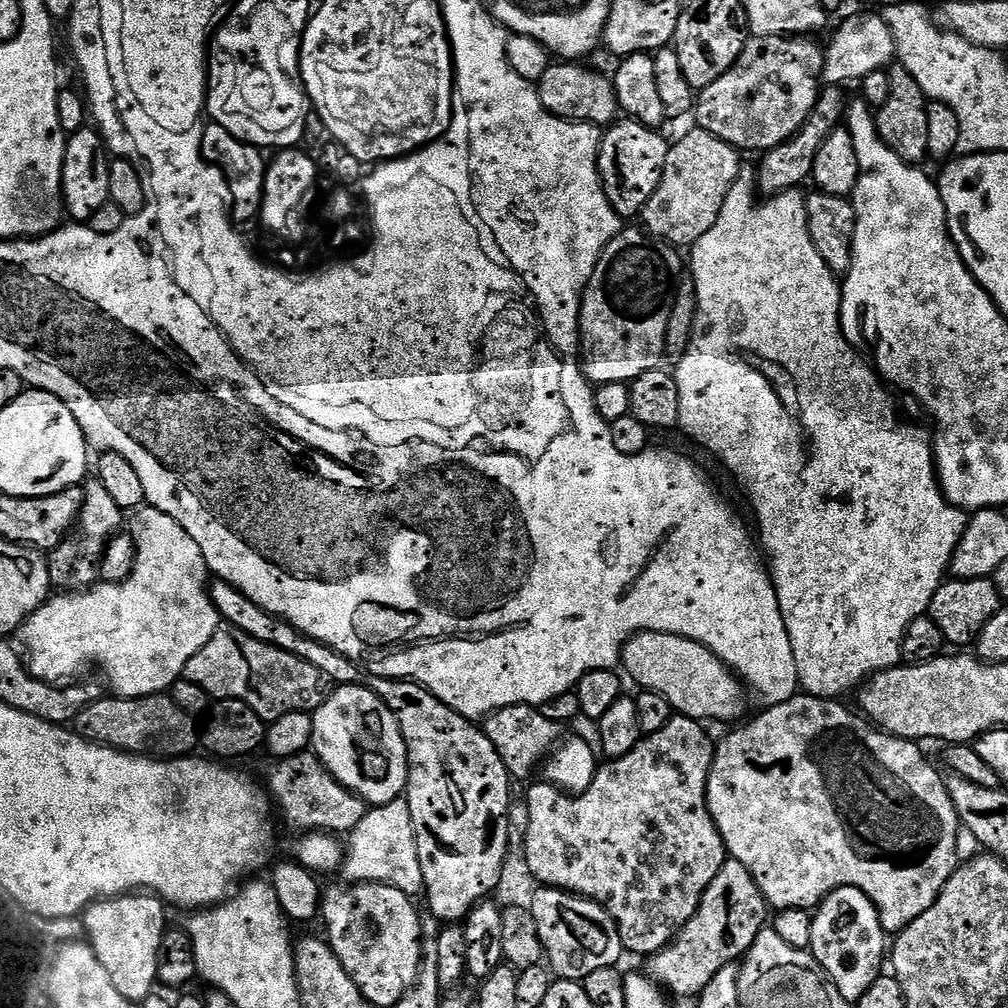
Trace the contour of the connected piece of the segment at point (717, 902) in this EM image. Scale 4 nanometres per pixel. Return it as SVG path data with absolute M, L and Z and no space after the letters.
M725 859L722 870L718 870L714 882L710 882L702 894L702 902L694 918L682 926L680 933L663 950L647 957L647 975L673 997L699 997L722 966L736 964L745 956L754 938L758 938L765 928L769 916L768 903L764 901L762 890L758 890L758 882L750 878L750 870L746 870L742 862Z

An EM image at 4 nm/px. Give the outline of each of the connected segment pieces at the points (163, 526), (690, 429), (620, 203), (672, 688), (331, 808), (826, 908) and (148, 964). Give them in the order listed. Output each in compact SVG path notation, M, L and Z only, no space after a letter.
M144 506L133 516L136 517L133 520L131 517L130 531L136 543L136 561L134 562L134 570L128 580L123 580L121 584L97 582L91 588L85 588L79 592L64 592L63 594L53 595L39 610L33 612L20 625L18 637L20 636L21 645L19 644L19 647L26 657L29 672L37 680L59 685L63 681L60 680L63 676L76 676L79 672L86 671L87 668L96 667L104 671L104 676L108 679L109 686L112 687L110 689L111 695L119 696L121 700L129 700L139 696L159 696L167 693L173 682L183 677L186 662L190 662L190 658L194 658L194 654L198 654L198 650L202 650L202 646L206 646L206 642L210 642L210 638L215 634L217 628L221 627L220 615L217 614L216 608L212 604L212 593L209 584L210 573L206 562L202 558L202 550L198 550L198 542L194 542L194 538L190 538L190 534L186 534L186 530L182 530L182 526L178 526L178 522L174 522L174 518L170 518L170 514L162 514L162 510Z
M748 170L741 171L737 176L734 186L730 186L730 194L726 194L726 202L722 202L722 210L718 214L718 222L714 222L714 226L710 226L710 230L706 230L706 234L702 234L702 238L698 238L698 242L691 245L690 253L692 252L692 268L690 274L696 283L696 321L694 322L694 330L690 338L690 346L686 350L684 356L679 357L677 368L674 368L674 375L678 382L678 410L680 411L680 422L678 425L679 431L684 431L692 440L697 440L702 447L708 452L713 452L730 471L736 475L738 483L744 487L744 492L748 495L748 500L752 503L752 512L756 515L756 520L760 523L760 540L759 543L764 543L763 551L766 553L766 564L770 569L772 577L772 585L776 587L778 594L778 606L782 610L782 622L786 622L786 634L790 634L790 650L794 650L794 662L798 666L798 674L800 675L800 688L809 696L823 696L825 698L840 698L843 697L843 692L848 692L859 689L864 681L875 676L877 672L884 672L887 668L895 668L901 663L900 651L902 650L902 638L906 634L906 626L910 626L910 622L914 622L914 618L925 615L930 606L930 602L934 598L934 594L944 583L949 575L952 559L956 553L956 548L960 544L962 534L966 530L969 517L966 515L965 509L956 508L953 504L948 503L944 499L944 492L940 489L940 482L936 474L936 458L932 455L933 437L928 436L920 428L915 428L912 424L903 424L896 417L896 408L892 405L892 396L887 392L885 381L878 375L875 367L871 363L868 364L855 352L853 341L844 339L844 331L840 329L840 297L842 295L842 284L838 279L837 273L830 270L830 266L826 266L826 262L822 262L822 254L818 254L818 250L814 250L814 242L810 242L810 230L808 229L808 201L805 193L800 190L791 190L788 192L780 192L777 196L770 196L761 199L761 204L756 201L758 197L758 189L753 173Z
M620 118L601 135L598 154L600 181L610 206L614 206L621 218L639 217L654 190L658 190L670 147L669 141L664 141L664 134L663 131L642 126L636 120Z
M638 632L630 636L622 653L622 668L637 689L662 694L673 713L692 720L736 720L744 712L746 688L740 677L706 646L685 636L669 632Z
M311 750L296 752L277 759L275 763L268 772L266 791L271 803L278 809L278 816L280 812L281 818L290 827L297 828L297 833L351 834L370 809L363 798L337 782Z
M839 888L831 892L815 909L812 918L812 957L824 967L829 980L838 986L838 994L849 1002L855 1002L870 990L873 982L882 975L886 964L886 933L880 925L880 915L857 888Z
M125 894L89 904L83 913L86 943L102 962L106 974L110 974L110 982L114 982L122 998L139 1002L153 995L152 987L157 987L158 946L162 946L166 931L164 911L164 901L155 894Z

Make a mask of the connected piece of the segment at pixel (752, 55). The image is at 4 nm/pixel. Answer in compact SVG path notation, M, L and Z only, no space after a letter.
M752 36L745 39L742 54L734 66L730 66L718 82L710 82L710 86L699 89L694 105L695 123L702 130L714 134L714 138L722 138L722 142L745 153L763 154L790 140L814 110L822 91L825 49L819 48L812 40L815 39L790 36Z

